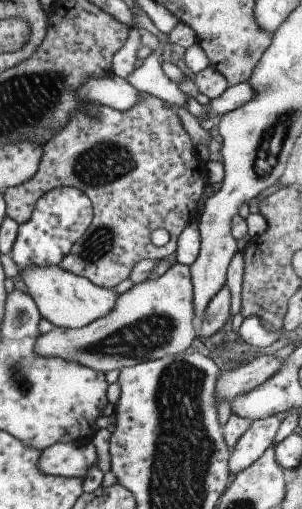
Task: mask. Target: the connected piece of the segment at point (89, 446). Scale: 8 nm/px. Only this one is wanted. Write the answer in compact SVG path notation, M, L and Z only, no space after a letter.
M91 441L84 445L84 448L78 447L74 443L55 443L40 452L38 458L38 469L46 475L61 475L64 477L81 477L85 479L89 466L97 466L97 454Z

